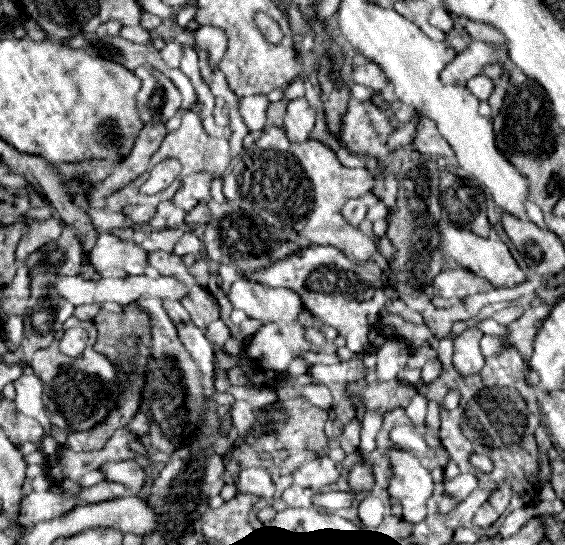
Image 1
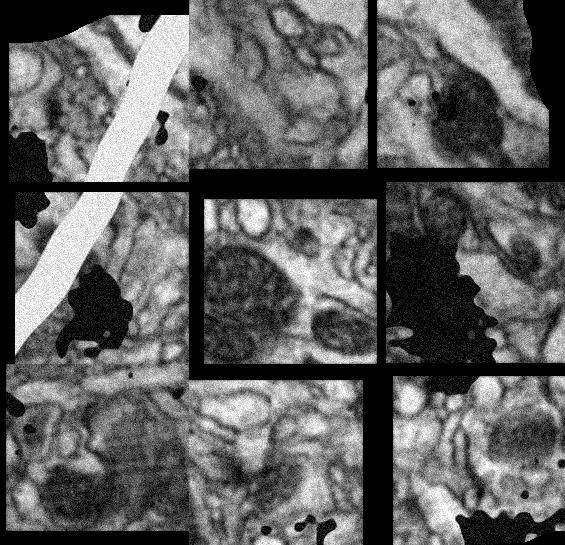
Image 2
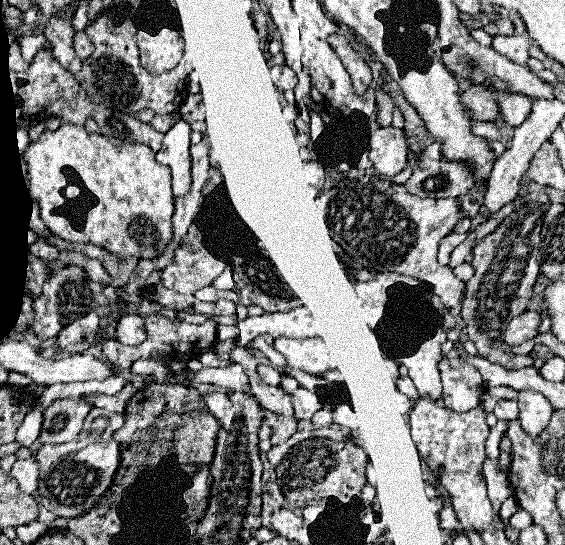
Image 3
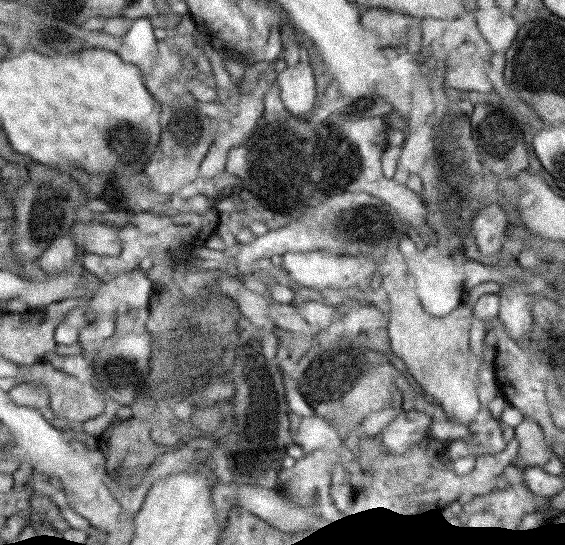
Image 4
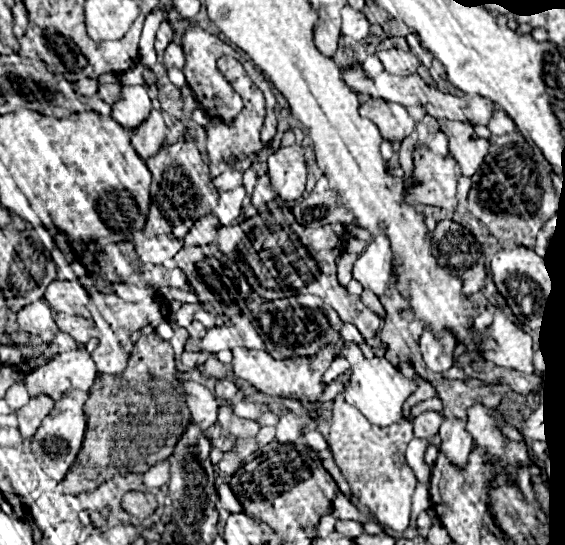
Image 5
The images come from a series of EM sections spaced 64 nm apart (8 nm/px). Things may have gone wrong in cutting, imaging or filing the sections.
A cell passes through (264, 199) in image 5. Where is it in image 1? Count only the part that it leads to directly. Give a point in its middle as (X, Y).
(275, 117)

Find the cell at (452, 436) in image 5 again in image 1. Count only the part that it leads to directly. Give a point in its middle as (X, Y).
(468, 359)

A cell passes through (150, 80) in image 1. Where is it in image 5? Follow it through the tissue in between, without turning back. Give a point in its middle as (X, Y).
(135, 106)

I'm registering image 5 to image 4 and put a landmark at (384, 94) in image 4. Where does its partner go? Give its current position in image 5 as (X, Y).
(348, 201)

